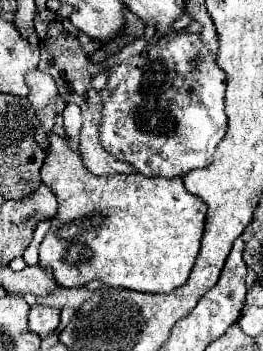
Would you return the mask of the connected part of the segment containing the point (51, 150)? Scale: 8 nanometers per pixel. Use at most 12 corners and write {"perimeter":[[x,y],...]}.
{"perimeter":[[49,132],[63,288],[169,294],[207,212],[181,178],[91,176]]}

